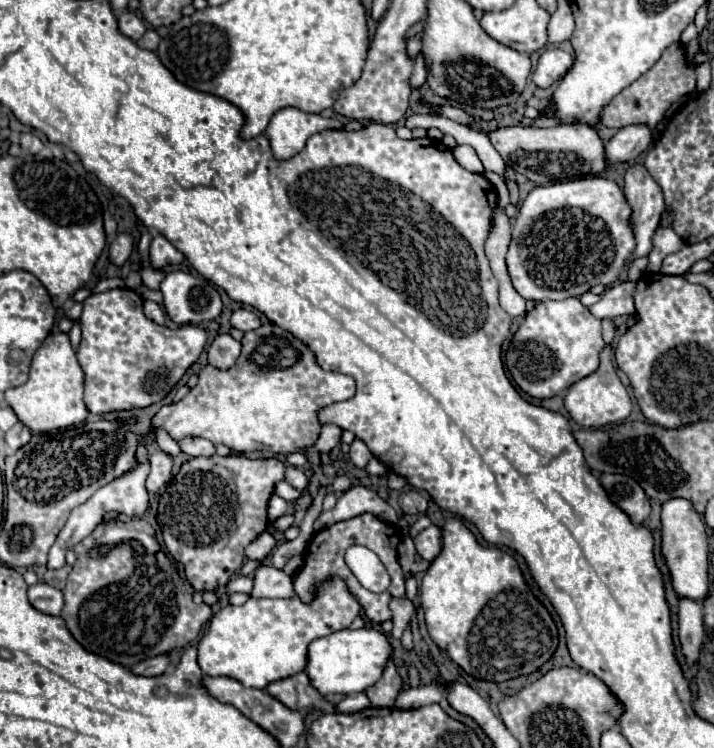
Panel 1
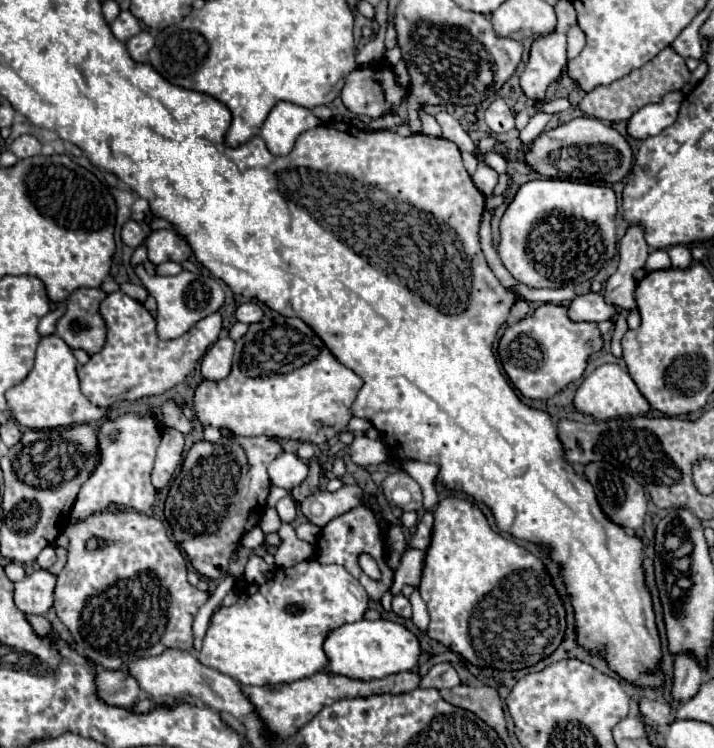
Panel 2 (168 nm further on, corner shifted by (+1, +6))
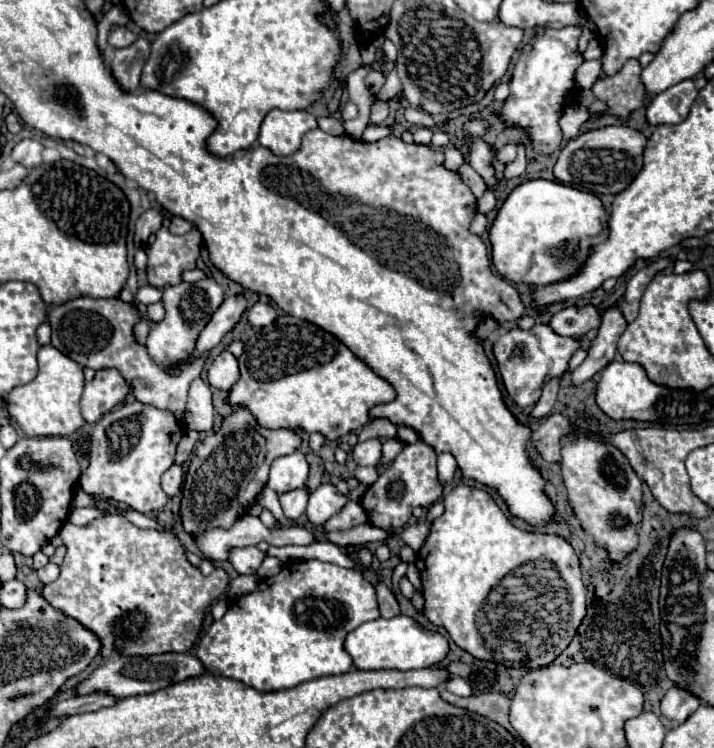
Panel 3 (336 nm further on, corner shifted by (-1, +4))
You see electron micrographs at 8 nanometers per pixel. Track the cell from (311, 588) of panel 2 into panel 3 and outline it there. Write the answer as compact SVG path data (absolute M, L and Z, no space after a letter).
M319 560L291 562L273 578L263 578L257 590L239 596L221 620L215 620L197 646L197 658L215 676L227 676L261 692L293 688L301 682L353 670L351 656L343 648L347 632L367 620L379 618L375 588L357 570L339 568Z

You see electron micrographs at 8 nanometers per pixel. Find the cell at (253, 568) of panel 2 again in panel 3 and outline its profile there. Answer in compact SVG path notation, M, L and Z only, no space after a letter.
M257 546L247 548L235 548L231 550L231 564L239 574L255 574L265 558L265 552L261 552Z

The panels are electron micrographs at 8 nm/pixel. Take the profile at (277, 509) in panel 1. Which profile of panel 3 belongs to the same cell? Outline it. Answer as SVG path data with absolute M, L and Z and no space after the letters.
M305 488L291 490L291 492L281 494L281 508L283 508L283 512L285 512L287 518L297 520L305 512L307 500L309 500L309 494L307 494Z

